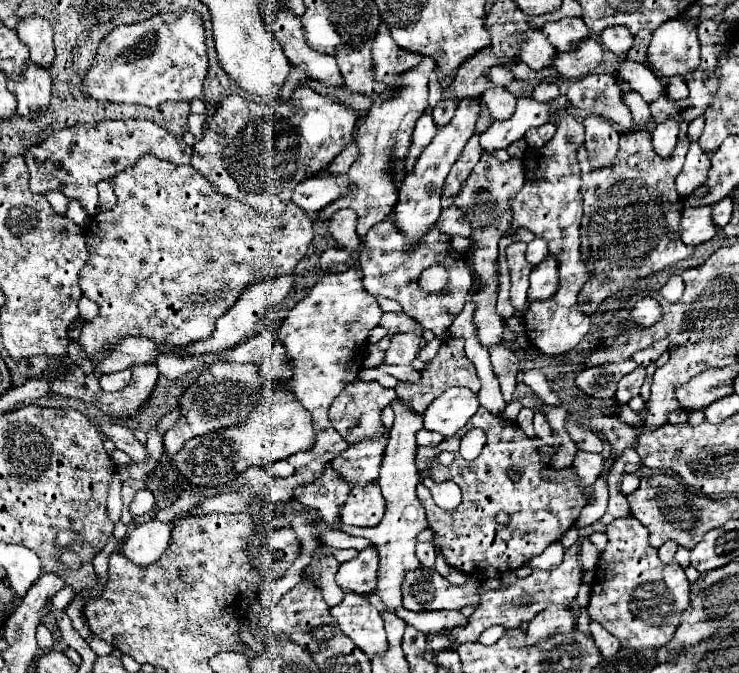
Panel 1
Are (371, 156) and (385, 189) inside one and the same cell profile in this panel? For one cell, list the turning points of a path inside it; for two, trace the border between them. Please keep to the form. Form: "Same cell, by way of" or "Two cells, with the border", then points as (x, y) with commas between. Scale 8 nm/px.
Same cell, by way of (369, 166)

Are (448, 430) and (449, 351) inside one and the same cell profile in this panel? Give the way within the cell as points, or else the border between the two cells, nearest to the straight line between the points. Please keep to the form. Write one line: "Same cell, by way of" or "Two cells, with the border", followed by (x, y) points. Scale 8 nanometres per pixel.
Two cells, with the border (423, 415), (430, 407), (430, 404), (450, 388), (466, 387), (476, 393)

